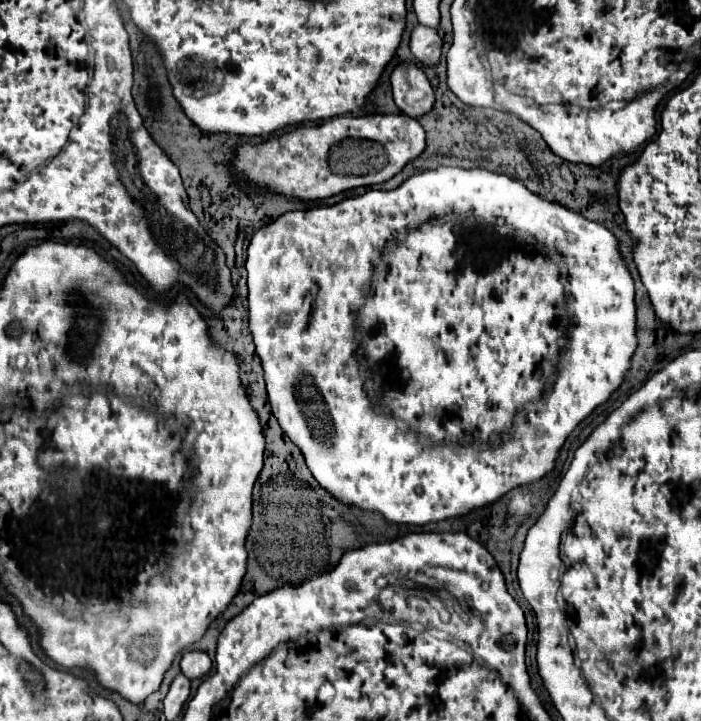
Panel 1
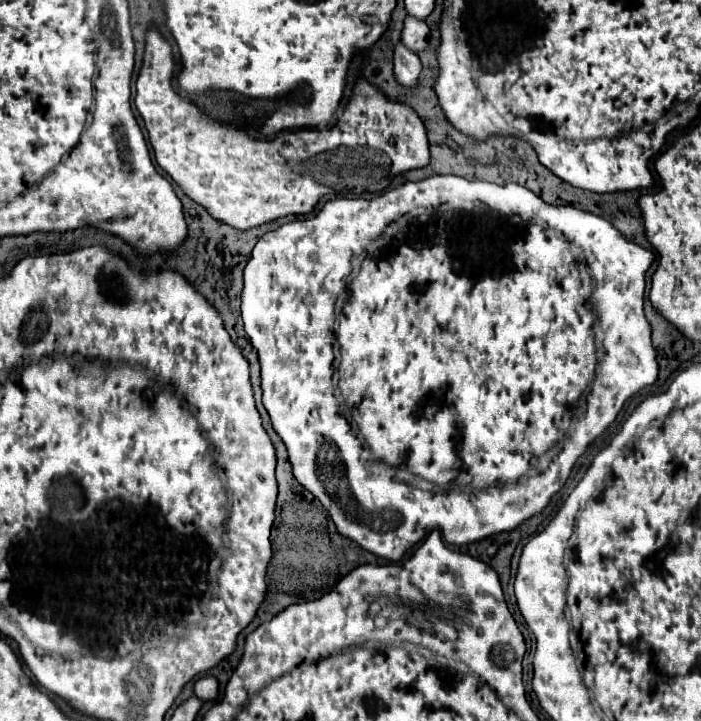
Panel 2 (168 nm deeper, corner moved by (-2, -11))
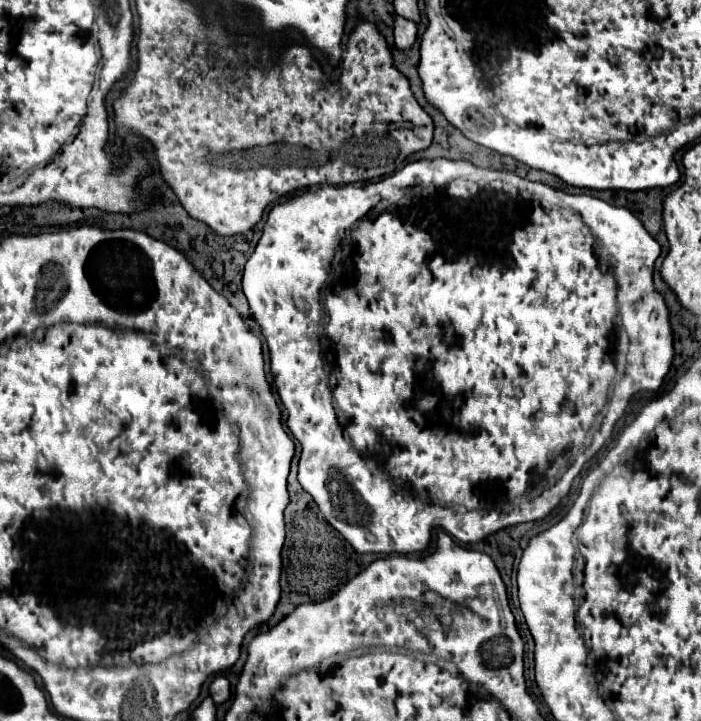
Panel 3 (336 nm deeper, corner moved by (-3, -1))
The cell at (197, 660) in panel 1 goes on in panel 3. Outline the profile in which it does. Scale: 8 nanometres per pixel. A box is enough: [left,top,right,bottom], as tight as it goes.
[210,677,230,703]

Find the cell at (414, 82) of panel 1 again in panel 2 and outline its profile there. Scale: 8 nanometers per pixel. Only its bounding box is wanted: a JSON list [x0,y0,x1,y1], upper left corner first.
[395,43,421,89]

